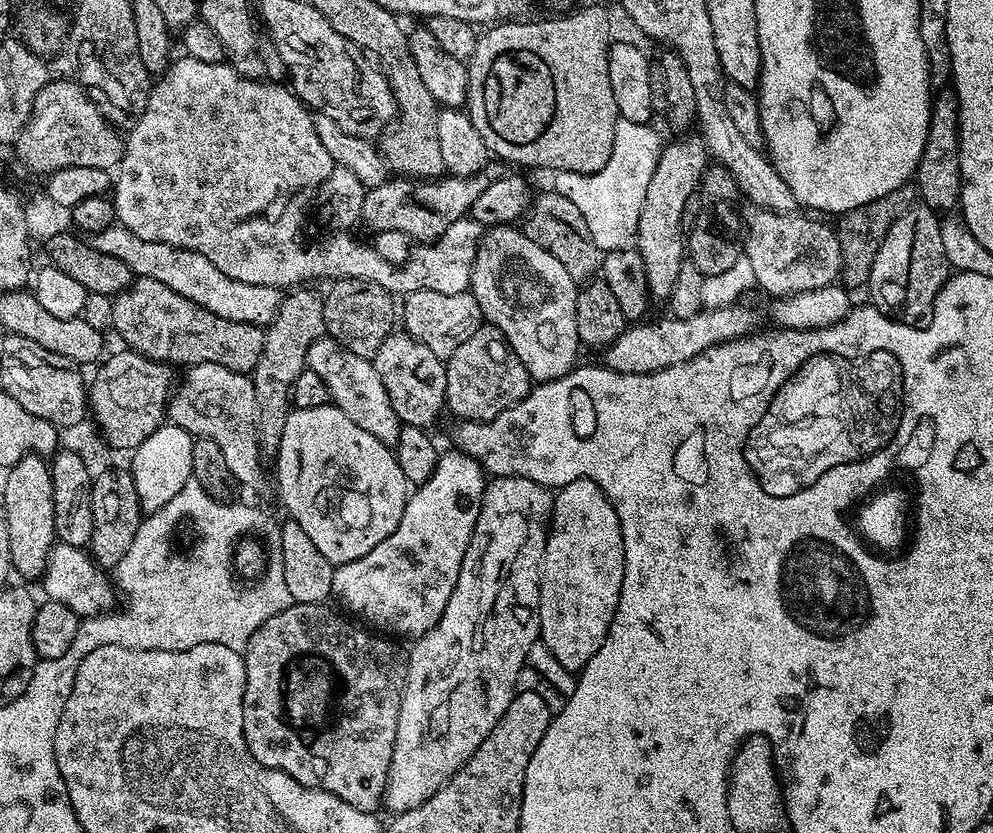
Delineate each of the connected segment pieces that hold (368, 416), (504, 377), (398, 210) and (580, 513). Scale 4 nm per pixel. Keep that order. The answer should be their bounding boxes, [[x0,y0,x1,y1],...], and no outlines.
[[306,338,402,445],[444,326,534,420],[362,163,502,242],[540,479,623,673]]

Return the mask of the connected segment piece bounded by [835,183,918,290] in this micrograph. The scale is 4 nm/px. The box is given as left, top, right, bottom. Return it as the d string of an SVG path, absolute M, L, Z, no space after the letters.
M906 183L898 190L882 194L882 198L874 198L874 202L866 202L866 206L858 206L839 217L840 224L837 223L835 229L840 243L840 280L844 288L863 289L867 285L874 258L878 258L878 250L886 243L890 226L917 200L917 189L911 183Z

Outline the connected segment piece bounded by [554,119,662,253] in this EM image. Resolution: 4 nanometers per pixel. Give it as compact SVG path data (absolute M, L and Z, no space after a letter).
M617 119L614 146L602 170L590 174L555 173L555 191L561 192L570 198L570 202L574 202L574 206L578 206L582 218L586 218L590 238L594 238L601 253L630 248L636 243L636 227L646 202L646 186L650 186L650 178L654 178L654 166L658 166L662 147L662 139L652 127L651 123L639 124Z

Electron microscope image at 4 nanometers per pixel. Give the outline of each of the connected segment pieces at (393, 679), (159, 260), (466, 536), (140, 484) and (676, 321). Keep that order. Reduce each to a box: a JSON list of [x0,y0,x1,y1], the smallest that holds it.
[[242,603,408,813],[88,224,282,328],[332,451,486,637],[130,422,193,513],[603,302,757,374]]

